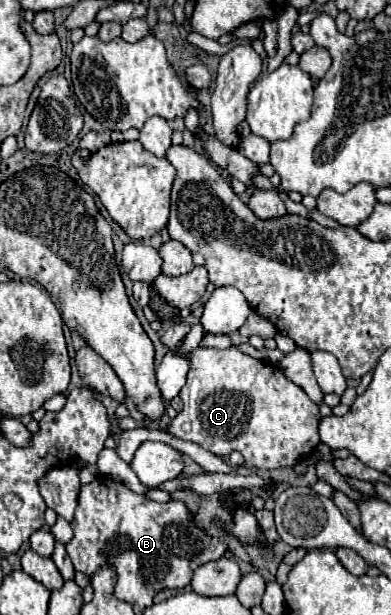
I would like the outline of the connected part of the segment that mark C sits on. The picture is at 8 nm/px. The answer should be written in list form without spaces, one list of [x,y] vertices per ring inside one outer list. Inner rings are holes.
[[[237,347],[193,349],[191,369],[185,387],[179,393],[179,397],[183,399],[183,411],[169,425],[169,433],[179,439],[193,441],[215,455],[231,455],[233,451],[239,451],[245,457],[247,465],[255,469],[295,467],[305,455],[315,451],[321,441],[317,431],[319,409],[307,397],[307,393],[299,385],[289,381],[279,367],[269,363],[265,365],[263,361],[241,353]]]

